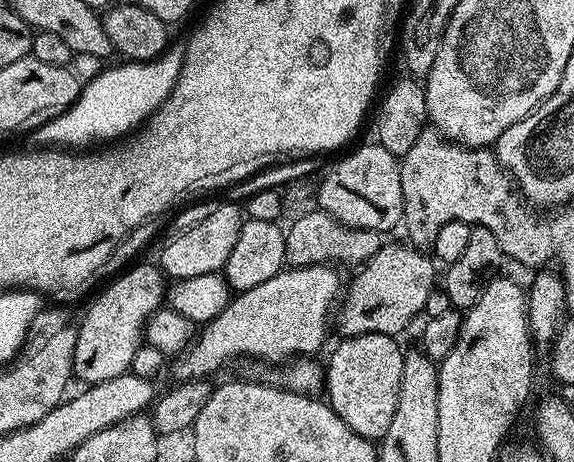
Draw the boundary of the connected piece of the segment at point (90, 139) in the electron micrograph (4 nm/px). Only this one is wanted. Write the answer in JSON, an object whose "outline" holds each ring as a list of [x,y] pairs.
{"outline":[[[172,41],[166,51],[153,60],[124,61],[117,66],[106,67],[79,91],[79,97],[60,113],[52,115],[39,128],[42,145],[55,148],[87,148],[101,142],[105,144],[122,139],[132,130],[149,120],[167,100],[183,69],[186,41]]]}

